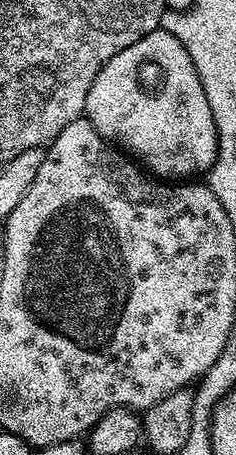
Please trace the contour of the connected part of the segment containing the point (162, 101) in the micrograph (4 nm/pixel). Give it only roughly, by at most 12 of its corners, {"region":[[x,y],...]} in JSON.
{"region":[[161,28],[116,52],[84,116],[159,180],[218,155],[188,48]]}

